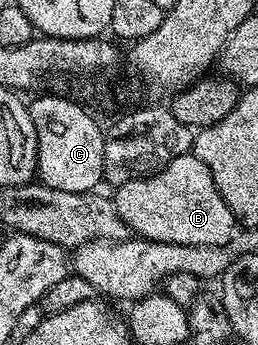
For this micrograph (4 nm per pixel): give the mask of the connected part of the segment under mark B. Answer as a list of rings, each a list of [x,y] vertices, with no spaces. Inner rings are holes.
[[[192,153],[176,157],[163,171],[154,175],[128,181],[113,192],[112,198],[131,232],[144,239],[156,239],[160,243],[190,243],[194,247],[207,243],[216,247],[236,234],[232,209],[228,209],[224,197],[220,197],[220,189],[216,189],[208,165]]]

